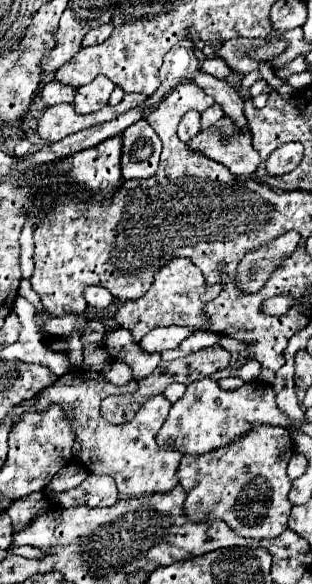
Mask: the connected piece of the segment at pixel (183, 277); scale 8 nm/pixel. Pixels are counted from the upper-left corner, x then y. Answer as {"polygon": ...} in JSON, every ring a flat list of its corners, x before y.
{"polygon":[[172,259,166,267,158,271,146,295,142,295,140,299,122,303,122,307,116,313,116,321,120,327,128,329,136,341,140,341,148,331,156,327,190,325,194,329,206,329,206,315,202,307,218,293,220,293,220,287,206,285,202,271,190,259]]}

